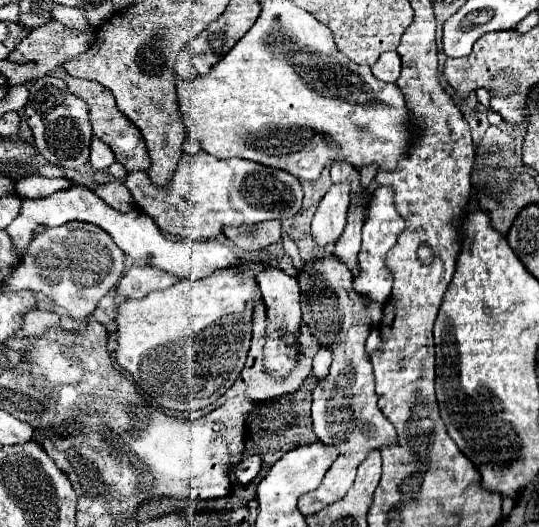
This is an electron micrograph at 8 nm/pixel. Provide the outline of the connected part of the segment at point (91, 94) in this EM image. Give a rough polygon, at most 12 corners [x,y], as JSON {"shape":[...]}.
{"shape":[[63,79],[90,107],[94,135],[128,173],[150,167],[142,133],[120,113],[106,87]]}

